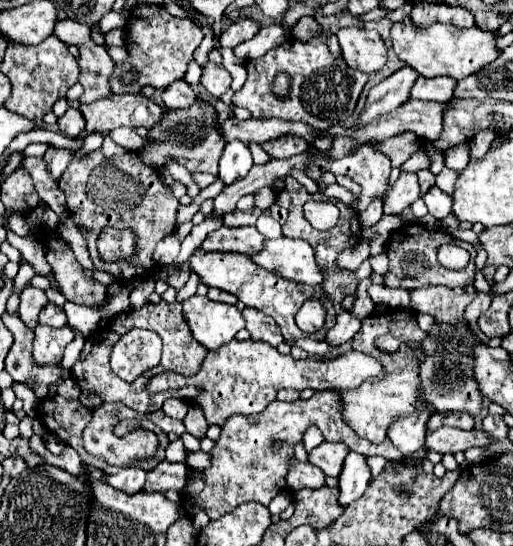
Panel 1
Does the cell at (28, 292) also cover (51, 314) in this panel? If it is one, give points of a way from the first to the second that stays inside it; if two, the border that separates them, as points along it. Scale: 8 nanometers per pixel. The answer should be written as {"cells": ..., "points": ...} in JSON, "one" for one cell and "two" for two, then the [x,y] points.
{"cells":"two","points":[[38,324],[38,314],[41,312],[41,309],[48,302]]}

